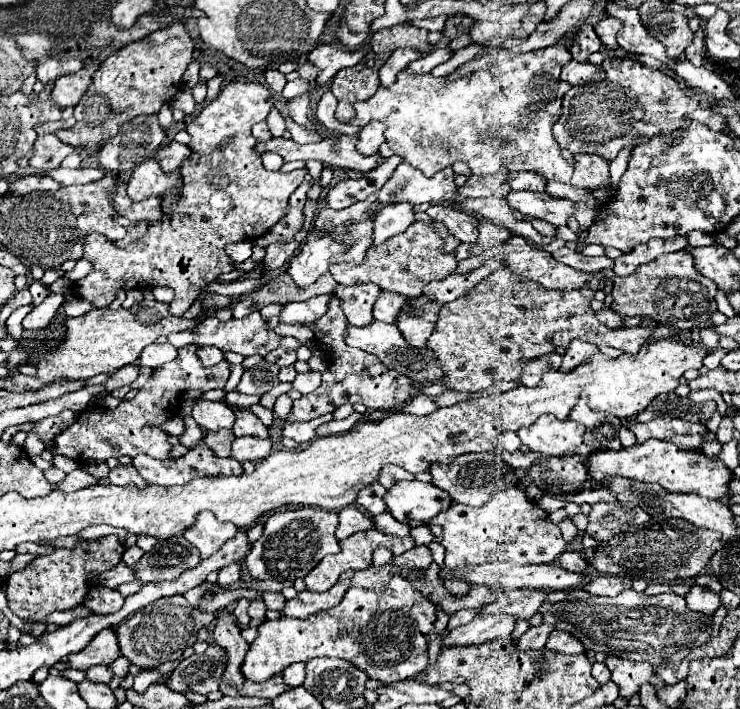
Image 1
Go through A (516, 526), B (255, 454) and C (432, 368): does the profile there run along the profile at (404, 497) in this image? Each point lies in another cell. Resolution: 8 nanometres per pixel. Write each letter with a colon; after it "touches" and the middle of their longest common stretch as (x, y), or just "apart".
A: touches (443, 511)
B: apart
C: apart

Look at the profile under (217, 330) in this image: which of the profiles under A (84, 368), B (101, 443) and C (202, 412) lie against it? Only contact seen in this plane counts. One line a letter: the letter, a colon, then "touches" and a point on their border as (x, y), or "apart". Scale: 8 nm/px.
A: touches (183, 330)
B: touches (188, 345)
C: apart

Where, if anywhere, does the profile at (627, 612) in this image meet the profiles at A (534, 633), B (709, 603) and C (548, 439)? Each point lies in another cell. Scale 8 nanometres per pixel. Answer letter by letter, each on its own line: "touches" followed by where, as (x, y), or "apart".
A: touches (549, 624)
B: touches (693, 610)
C: apart

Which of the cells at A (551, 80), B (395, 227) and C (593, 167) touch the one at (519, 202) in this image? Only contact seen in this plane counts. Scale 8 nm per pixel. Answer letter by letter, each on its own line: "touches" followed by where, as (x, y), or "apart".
A: touches (561, 197)
B: apart
C: apart

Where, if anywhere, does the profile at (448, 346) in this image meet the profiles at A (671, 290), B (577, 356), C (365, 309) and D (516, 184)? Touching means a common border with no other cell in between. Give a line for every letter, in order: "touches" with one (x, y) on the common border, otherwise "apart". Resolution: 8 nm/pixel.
A: touches (651, 319)
B: touches (582, 340)
C: apart
D: apart

